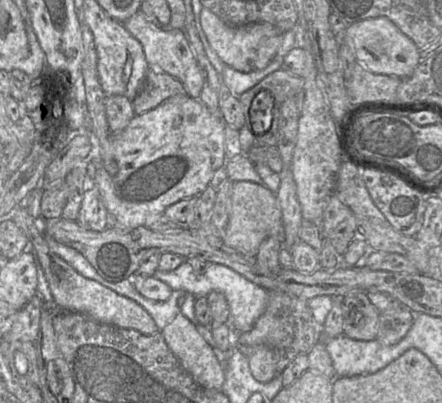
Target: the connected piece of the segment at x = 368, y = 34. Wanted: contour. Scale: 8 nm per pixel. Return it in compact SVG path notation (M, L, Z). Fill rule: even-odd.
M383 16L349 24L339 39L341 43L346 43L352 48L356 60L374 74L407 78L413 74L421 61L415 43L392 21Z

